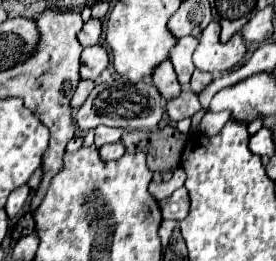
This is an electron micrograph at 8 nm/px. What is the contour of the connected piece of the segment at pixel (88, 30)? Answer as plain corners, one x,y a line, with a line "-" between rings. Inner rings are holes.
91,18
89,22
85,22
85,26
83,26
83,30
77,34
77,38
79,38
81,46
85,46
85,48
99,44
99,38
101,38
101,20

